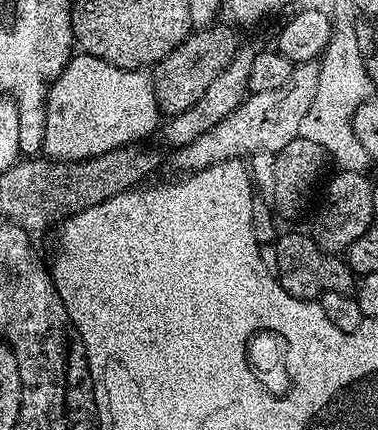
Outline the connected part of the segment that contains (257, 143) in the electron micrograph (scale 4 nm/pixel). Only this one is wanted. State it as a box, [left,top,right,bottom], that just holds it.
[173,62,320,173]

